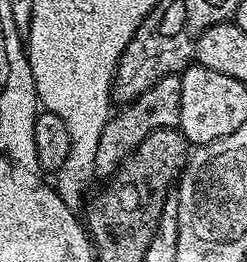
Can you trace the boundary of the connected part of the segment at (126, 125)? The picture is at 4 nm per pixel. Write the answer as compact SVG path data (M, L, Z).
M179 75L164 76L144 91L131 104L119 107L109 117L102 130L102 138L98 138L98 154L94 154L96 176L107 178L115 172L123 157L129 156L154 128L175 127L181 118L181 80Z

